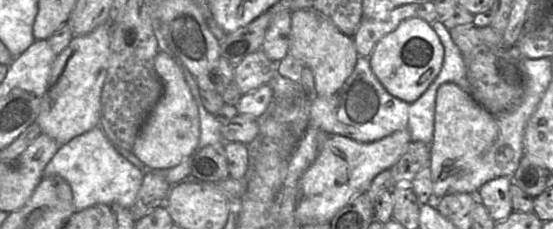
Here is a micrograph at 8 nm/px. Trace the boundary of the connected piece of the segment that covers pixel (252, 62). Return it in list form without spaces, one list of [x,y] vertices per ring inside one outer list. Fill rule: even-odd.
[[[259,49],[234,66],[234,83],[242,95],[254,91],[272,79],[276,73],[276,65]]]

